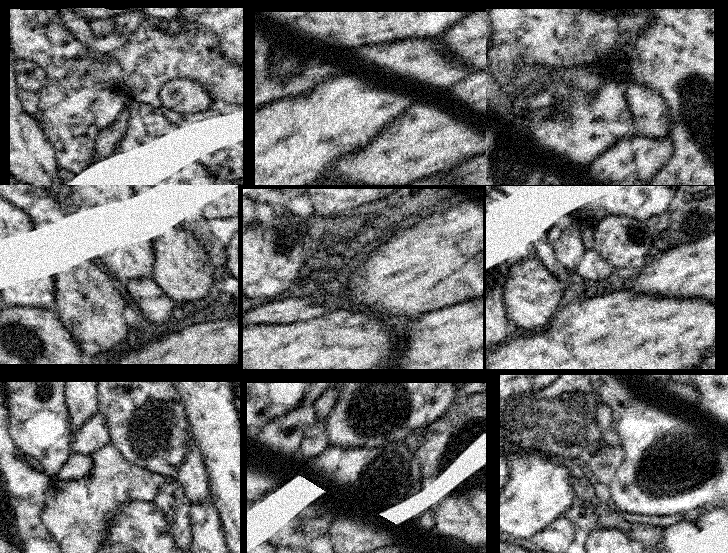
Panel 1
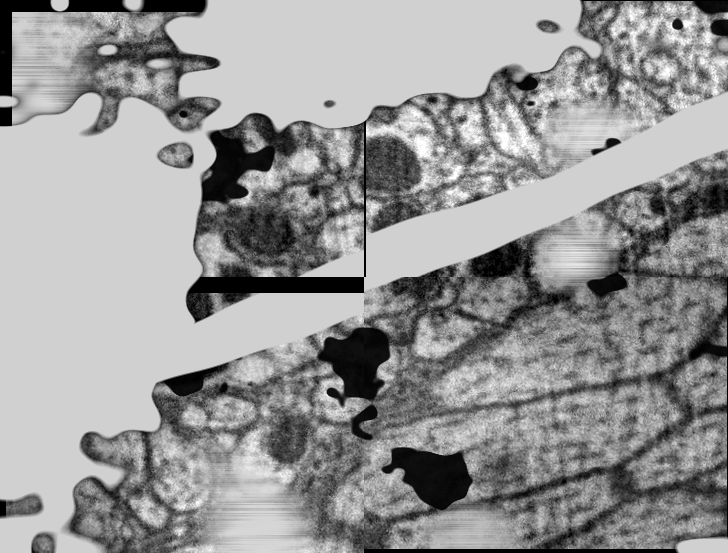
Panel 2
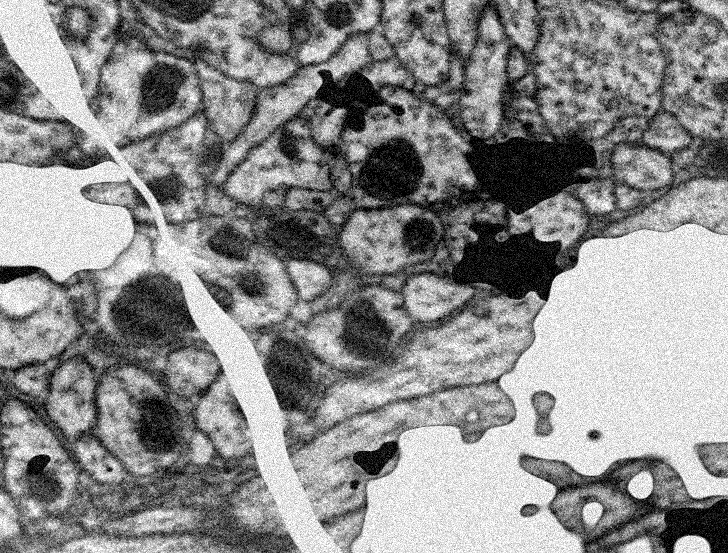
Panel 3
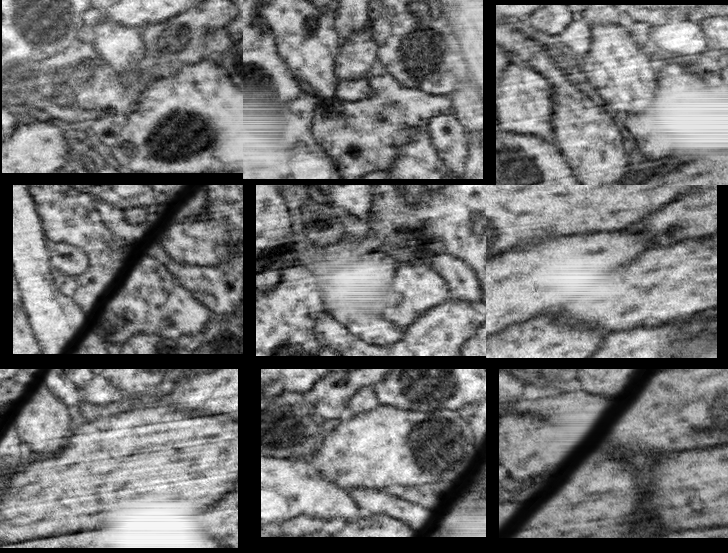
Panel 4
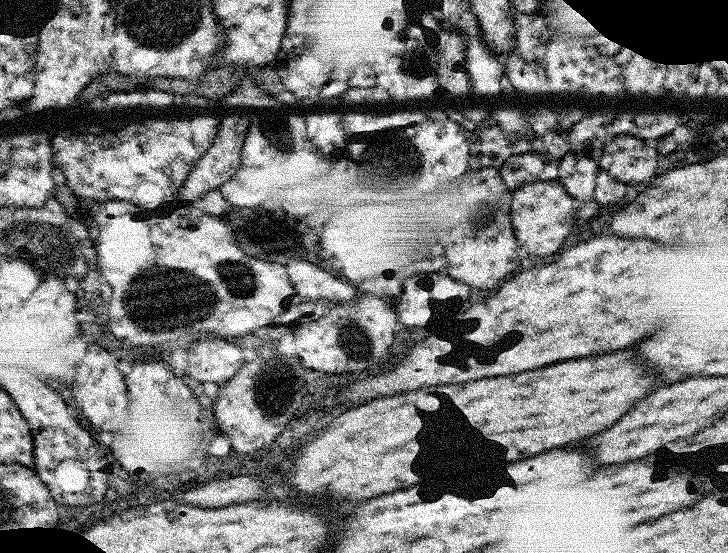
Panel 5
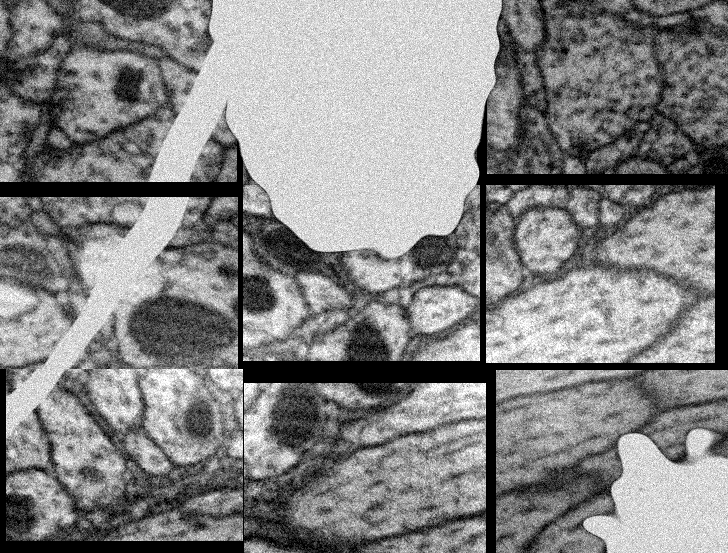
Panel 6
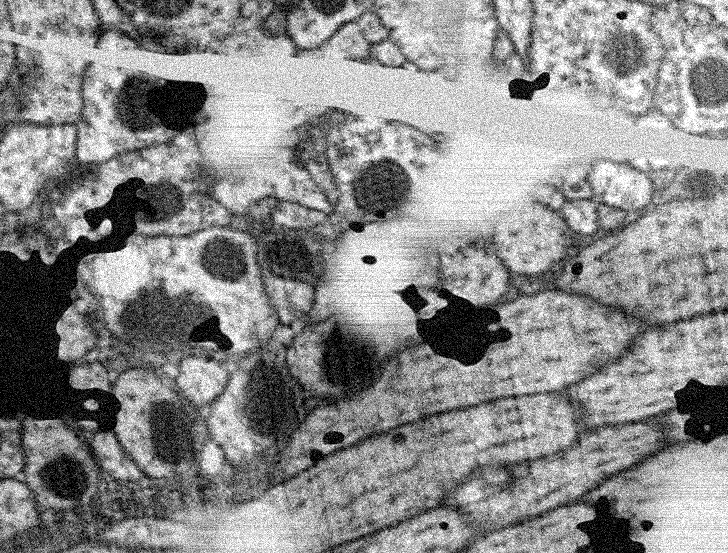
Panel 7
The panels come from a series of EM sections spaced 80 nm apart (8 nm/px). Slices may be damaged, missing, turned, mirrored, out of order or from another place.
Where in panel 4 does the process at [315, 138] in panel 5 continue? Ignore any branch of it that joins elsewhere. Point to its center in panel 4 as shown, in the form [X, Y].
[362, 137]

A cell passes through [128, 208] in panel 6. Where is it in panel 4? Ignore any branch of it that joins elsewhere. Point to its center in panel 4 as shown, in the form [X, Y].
[430, 350]

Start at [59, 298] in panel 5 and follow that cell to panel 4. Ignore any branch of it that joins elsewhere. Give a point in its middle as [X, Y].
[38, 149]

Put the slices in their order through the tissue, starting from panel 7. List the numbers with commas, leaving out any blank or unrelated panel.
7, 3, 6, 5, 2, 1, 4

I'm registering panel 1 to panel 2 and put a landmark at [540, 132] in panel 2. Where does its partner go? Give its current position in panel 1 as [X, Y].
[52, 148]

